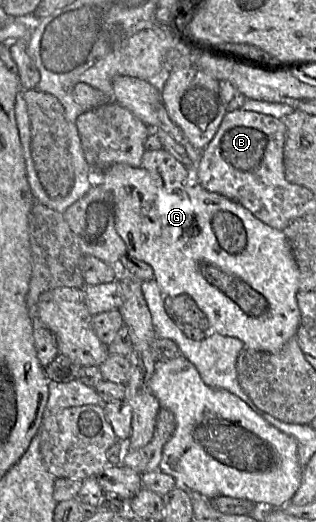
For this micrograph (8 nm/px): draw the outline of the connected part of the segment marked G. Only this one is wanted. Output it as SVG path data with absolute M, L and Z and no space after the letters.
M179 163L172 165L174 169L168 166L158 166L157 178L153 178L150 172L143 167L132 167L127 164L114 164L104 171L96 172L96 182L101 183L113 194L115 202L115 229L124 241L127 253L152 267L154 279L164 297L177 296L179 294L187 294L192 297L206 315L211 332L238 338L244 343L245 348L278 352L290 339L295 338L300 324L300 310L296 298L299 292L299 270L285 234L283 231L270 227L256 218L241 204L223 195L206 190L196 177L196 168L193 168L192 171L188 170L184 165L181 166Z

